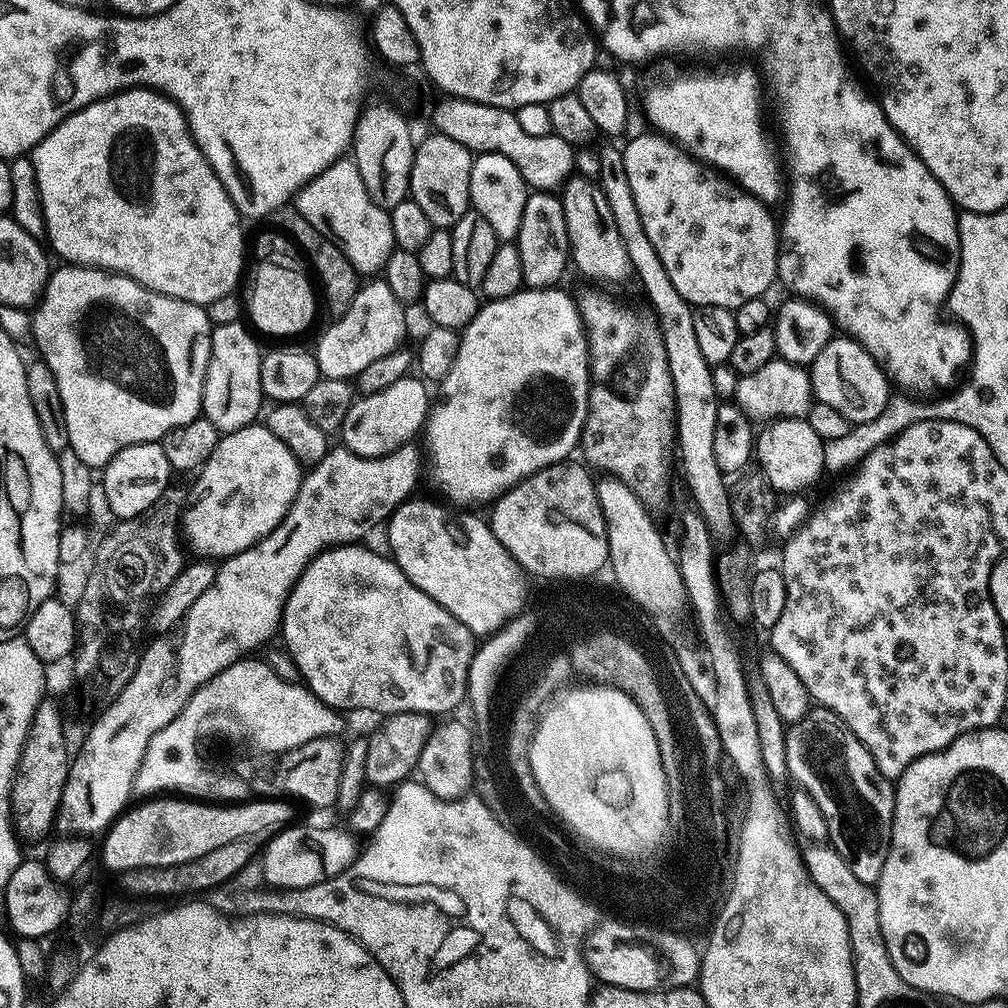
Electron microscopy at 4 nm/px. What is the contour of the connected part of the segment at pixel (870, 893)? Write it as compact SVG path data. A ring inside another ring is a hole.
M812 842L807 846L809 848L805 847L802 855L808 875L812 877L813 884L824 891L826 898L830 898L830 902L838 906L842 918L846 918L856 965L856 988L864 988L864 1004L868 1004L868 1000L872 1000L872 1004L876 1004L876 1000L882 1000L880 996L884 996L884 988L888 988L888 992L900 992L900 982L903 978L898 974L898 970L894 970L888 957L886 942L882 938L875 887L866 882L858 882L850 866L846 866L846 862L837 854L835 848L820 842ZM876 980L880 980L880 984L876 984Z

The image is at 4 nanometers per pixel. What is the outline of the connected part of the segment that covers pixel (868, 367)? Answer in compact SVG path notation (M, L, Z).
M840 334L829 340L810 365L812 395L819 403L838 410L853 425L870 422L877 418L888 404L890 380L882 365L868 353L868 349L855 340Z

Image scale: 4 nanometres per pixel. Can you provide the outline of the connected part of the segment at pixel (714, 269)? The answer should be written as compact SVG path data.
M645 134L633 136L627 141L628 145L623 145L626 177L630 182L630 191L633 194L634 204L641 215L642 226L645 227L646 237L650 240L654 250L657 251L658 258L662 260L662 266L669 275L670 281L674 284L674 289L691 306L722 306L723 308L735 309L742 306L742 302L759 300L765 295L764 291L778 280L776 262L778 259L778 224L772 221L772 216L768 213L769 205L763 200L756 199L751 192L745 192L739 184L731 179L725 178L719 171L705 166L686 147L681 147L676 140L664 134Z

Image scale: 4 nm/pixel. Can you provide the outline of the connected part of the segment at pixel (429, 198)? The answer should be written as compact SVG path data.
M431 134L415 145L412 154L412 187L410 198L422 206L426 218L430 218L433 229L452 229L470 211L470 170L474 159L473 152L462 142Z

